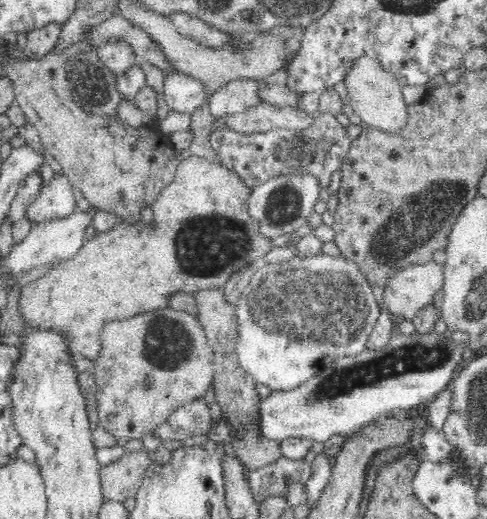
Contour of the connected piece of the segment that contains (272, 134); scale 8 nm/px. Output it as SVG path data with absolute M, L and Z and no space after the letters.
M318 111L315 113L315 116L312 117L310 125L307 125L304 129L268 129L266 133L235 133L230 131L228 128L222 129L217 128L212 131L210 135L210 142L212 144L212 149L216 151L220 156L220 162L227 167L227 169L235 170L236 173L240 174L240 177L244 178L244 182L247 183L247 186L254 187L260 185L261 182L268 181L269 178L277 177L278 175L305 175L318 177L320 179L320 185L328 185L326 189L330 187L330 182L334 173L337 173L342 169L346 164L346 159L348 158L348 153L350 152L350 137L349 133L345 131L340 125L340 121L337 120L336 115L332 115L330 112Z

